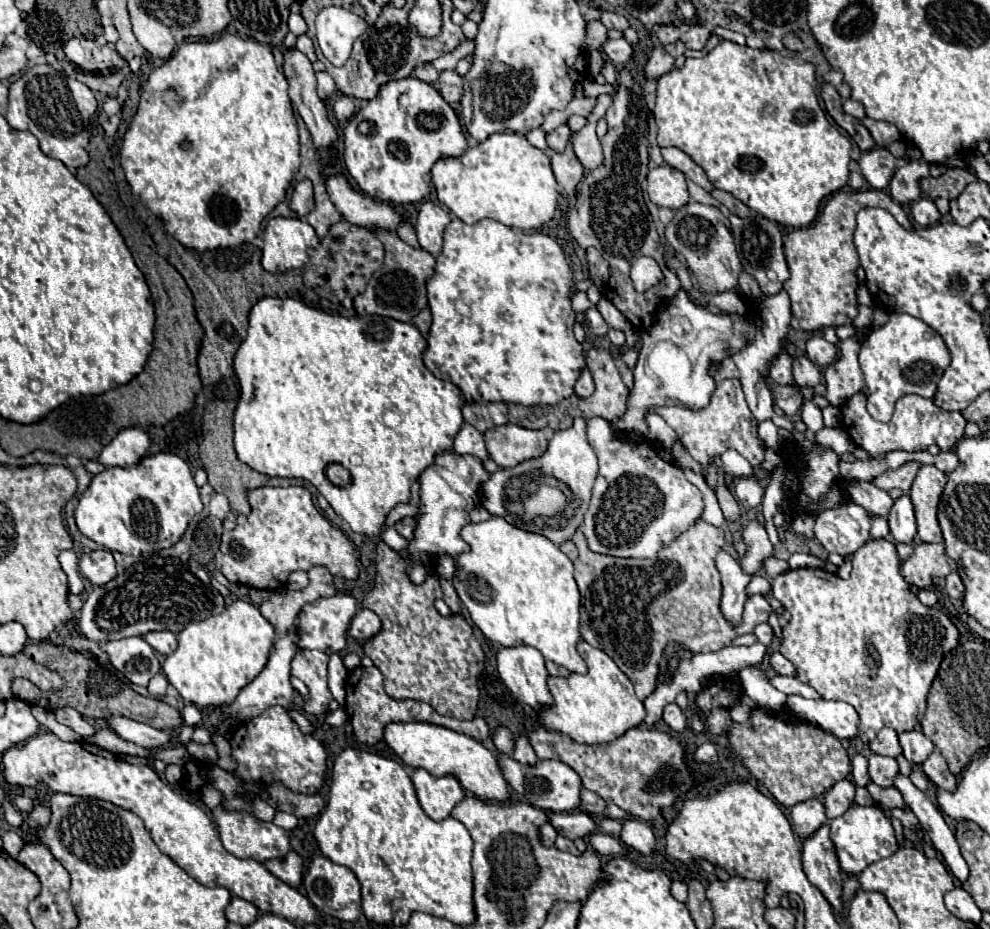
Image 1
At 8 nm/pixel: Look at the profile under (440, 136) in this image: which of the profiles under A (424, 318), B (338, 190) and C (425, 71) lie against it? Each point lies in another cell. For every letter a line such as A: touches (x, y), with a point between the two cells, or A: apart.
A: apart
B: touches (368, 195)
C: touches (423, 81)

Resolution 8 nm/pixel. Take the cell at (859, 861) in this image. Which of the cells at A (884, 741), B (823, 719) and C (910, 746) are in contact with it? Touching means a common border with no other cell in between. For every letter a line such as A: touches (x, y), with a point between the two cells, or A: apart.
A: apart
B: apart
C: apart

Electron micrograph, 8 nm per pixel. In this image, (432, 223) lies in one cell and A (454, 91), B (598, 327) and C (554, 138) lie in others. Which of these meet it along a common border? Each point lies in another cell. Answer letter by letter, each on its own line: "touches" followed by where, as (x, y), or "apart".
A: apart
B: apart
C: apart

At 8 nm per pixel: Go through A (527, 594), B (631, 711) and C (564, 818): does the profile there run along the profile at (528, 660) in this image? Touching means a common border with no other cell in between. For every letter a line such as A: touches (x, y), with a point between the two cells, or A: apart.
A: touches (526, 644)
B: touches (549, 693)
C: apart

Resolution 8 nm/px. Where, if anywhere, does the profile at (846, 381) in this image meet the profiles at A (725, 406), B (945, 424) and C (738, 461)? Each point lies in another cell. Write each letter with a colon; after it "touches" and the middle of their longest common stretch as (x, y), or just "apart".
A: apart
B: touches (850, 397)
C: apart

